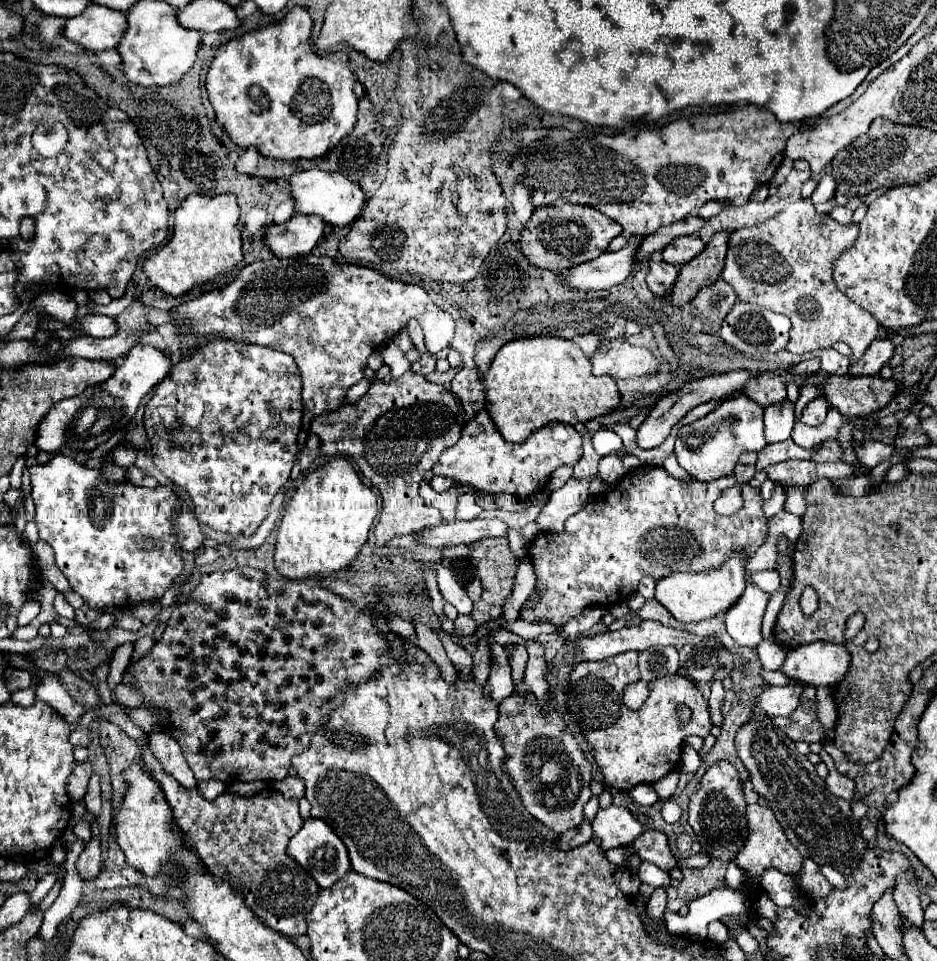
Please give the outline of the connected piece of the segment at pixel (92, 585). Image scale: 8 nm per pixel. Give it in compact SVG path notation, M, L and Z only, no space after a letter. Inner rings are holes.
M55 455L47 465L31 467L29 473L33 485L31 497L35 501L35 523L39 529L39 537L53 547L57 567L71 583L73 591L79 593L91 609L103 609L111 605L127 607L127 605L137 605L141 601L157 601L163 597L163 593L171 587L173 579L183 569L183 561L177 555L179 543L171 535L171 527L173 527L171 515L179 513L177 495L171 487L145 489L129 481L115 485L105 481L99 475L99 471L85 469L79 463L69 461L69 457L65 455ZM93 497L105 499L107 513L95 517Z

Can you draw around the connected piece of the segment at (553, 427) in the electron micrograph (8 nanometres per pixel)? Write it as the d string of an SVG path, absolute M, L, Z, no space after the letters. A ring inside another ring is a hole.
M481 409L471 421L465 423L459 441L455 443L455 447L447 447L447 451L443 451L443 455L439 457L439 461L433 467L435 475L443 475L453 479L459 485L473 485L481 491L489 491L489 493L511 493L517 497L529 497L541 489L547 487L551 473L561 467L561 465L577 465L581 459L581 433L569 425L569 423L551 423L547 427L541 427L539 431L531 433L523 443L507 443L503 439L503 435L499 435L495 423L491 423L491 417L485 409Z

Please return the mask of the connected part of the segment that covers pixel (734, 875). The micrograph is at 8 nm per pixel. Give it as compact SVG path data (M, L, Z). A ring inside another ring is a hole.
M731 861L728 864L725 880L727 881L727 884L731 889L733 890L743 889L746 878L743 870L737 867L735 861Z

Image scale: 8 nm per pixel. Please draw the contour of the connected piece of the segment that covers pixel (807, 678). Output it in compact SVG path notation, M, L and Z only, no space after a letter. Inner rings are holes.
M815 641L787 651L787 659L781 665L781 673L789 679L813 687L835 685L849 669L851 655L845 647Z

